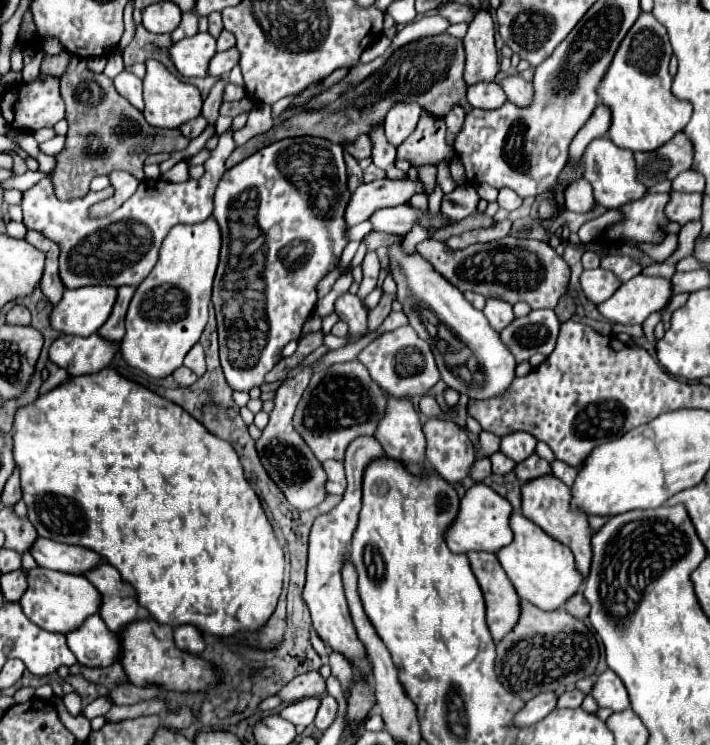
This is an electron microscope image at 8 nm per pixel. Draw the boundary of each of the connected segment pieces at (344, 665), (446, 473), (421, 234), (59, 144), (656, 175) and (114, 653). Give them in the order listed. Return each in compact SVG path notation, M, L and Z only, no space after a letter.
M331 651L331 655L329 655L329 665L331 665L331 675L337 677L339 683L341 683L341 691L349 689L349 681L353 679L353 677L351 677L351 675L353 675L353 669L351 669L351 665L347 663L347 659L345 659L343 655Z
M429 419L423 425L427 439L427 457L435 473L449 483L459 483L467 477L475 455L467 455L469 435L451 419Z
M413 225L413 229L405 235L405 245L409 245L409 247L415 247L417 243L421 243L421 241L425 241L429 235L427 235L427 229L423 227L423 225Z
M56 135L52 139L39 144L39 148L43 153L55 156L62 151L65 146L65 141L65 136Z
M677 133L661 149L653 153L635 153L637 163L637 181L645 187L653 187L659 181L673 181L679 173L691 167L693 147L683 133Z
M93 615L73 633L67 633L69 649L75 653L77 661L91 669L109 667L121 657L121 645L113 631L109 631L99 615Z

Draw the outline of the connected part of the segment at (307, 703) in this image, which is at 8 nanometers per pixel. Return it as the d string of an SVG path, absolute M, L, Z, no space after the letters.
M307 697L307 699L295 701L287 707L283 707L279 715L285 717L287 721L291 721L297 727L307 727L307 725L313 723L317 707L319 707L319 697Z

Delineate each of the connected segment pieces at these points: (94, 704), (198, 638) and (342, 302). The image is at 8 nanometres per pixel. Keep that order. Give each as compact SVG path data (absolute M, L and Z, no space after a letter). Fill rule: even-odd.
M107 695L97 697L95 701L91 701L91 703L83 709L83 715L85 715L87 719L93 719L93 717L97 717L97 715L105 715L105 713L111 709L111 705L113 705L113 701L109 701Z
M193 625L175 627L175 645L187 653L201 653L205 649L203 633Z
M347 291L339 295L335 301L335 313L349 325L351 335L363 335L367 331L367 311L357 293Z

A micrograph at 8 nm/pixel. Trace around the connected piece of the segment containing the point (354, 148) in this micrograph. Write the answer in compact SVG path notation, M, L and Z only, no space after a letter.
M363 135L363 137L357 137L355 143L345 143L343 149L347 153L351 153L355 159L365 159L371 155L371 143L369 143L369 137Z

